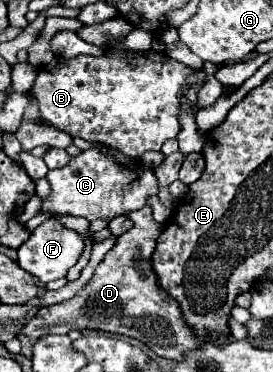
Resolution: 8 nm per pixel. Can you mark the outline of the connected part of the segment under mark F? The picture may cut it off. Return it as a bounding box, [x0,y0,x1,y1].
[17,219,85,283]

